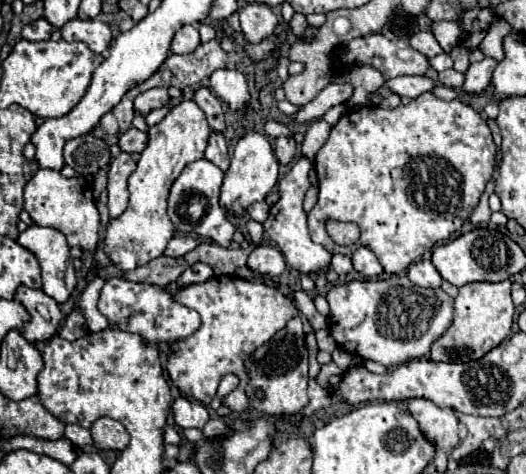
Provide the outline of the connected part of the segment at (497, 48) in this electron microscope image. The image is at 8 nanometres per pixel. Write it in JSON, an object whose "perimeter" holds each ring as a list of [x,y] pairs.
{"perimeter":[[[494,25],[488,29],[486,37],[482,39],[482,43],[478,45],[478,49],[488,55],[488,57],[494,57],[494,59],[502,59],[504,57],[504,51],[502,51],[502,37],[506,35],[506,27],[504,25]]]}

